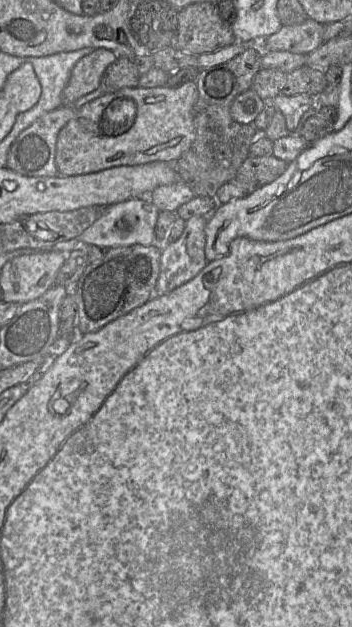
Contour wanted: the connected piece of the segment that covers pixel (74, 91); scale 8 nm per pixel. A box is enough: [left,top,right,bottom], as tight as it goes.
[63,48,117,106]

